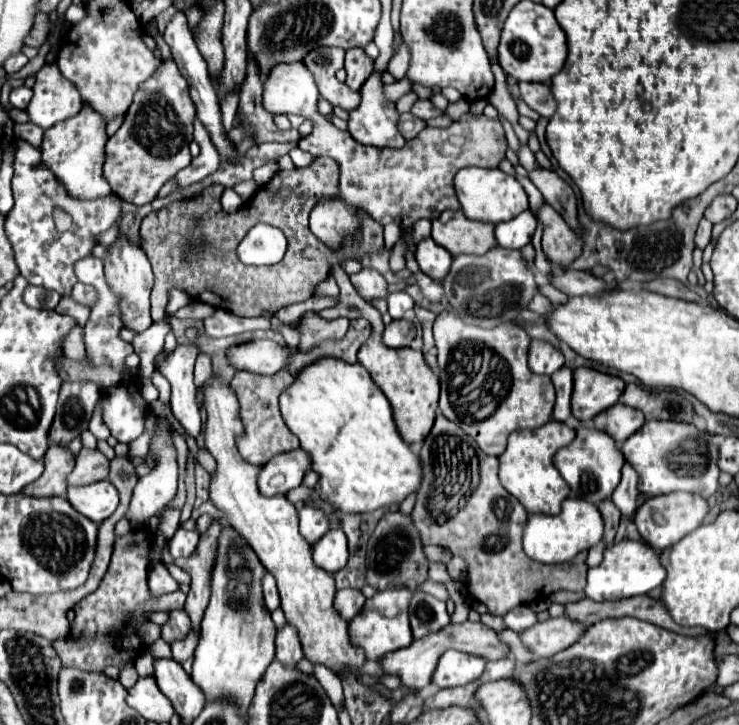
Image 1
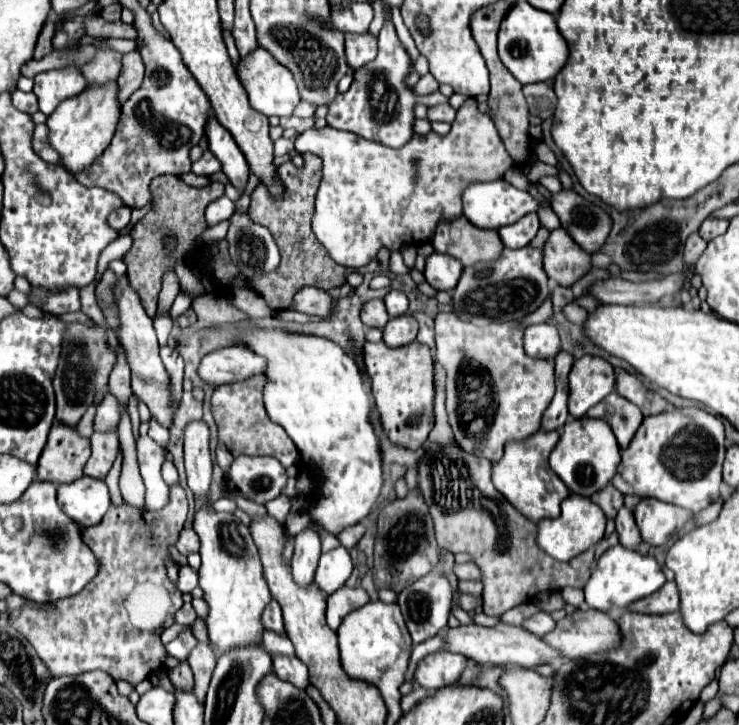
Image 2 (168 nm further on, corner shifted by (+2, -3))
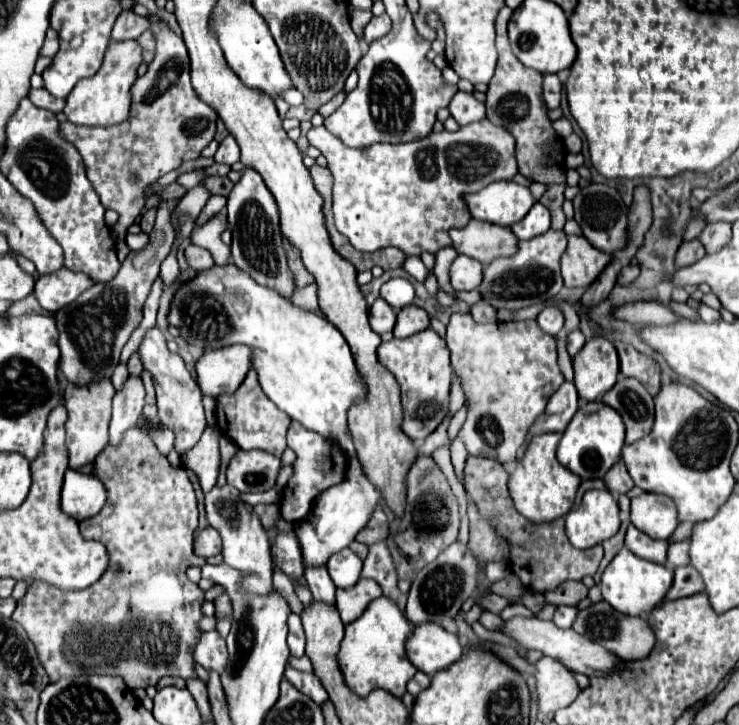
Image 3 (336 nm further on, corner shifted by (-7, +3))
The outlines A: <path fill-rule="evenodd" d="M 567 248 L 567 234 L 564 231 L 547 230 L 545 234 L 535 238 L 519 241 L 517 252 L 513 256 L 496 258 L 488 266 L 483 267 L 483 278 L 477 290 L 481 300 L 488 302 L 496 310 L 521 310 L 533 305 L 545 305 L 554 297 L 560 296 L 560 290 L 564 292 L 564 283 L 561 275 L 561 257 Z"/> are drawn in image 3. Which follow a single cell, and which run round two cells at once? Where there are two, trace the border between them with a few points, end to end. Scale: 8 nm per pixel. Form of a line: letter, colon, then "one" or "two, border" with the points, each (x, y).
A: one

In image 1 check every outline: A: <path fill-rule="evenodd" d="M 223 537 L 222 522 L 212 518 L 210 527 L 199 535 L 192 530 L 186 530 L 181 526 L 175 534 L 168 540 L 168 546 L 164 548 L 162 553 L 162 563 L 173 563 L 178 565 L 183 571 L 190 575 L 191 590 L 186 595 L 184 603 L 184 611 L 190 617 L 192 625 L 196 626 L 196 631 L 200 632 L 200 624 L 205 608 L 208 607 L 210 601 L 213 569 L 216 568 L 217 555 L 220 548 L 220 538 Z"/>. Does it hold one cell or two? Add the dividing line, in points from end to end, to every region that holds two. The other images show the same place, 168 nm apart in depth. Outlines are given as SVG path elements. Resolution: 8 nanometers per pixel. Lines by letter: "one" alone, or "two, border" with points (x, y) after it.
A: two, border (200, 535), (196, 547), (187, 556), (173, 558), (167, 552), (167, 547)

